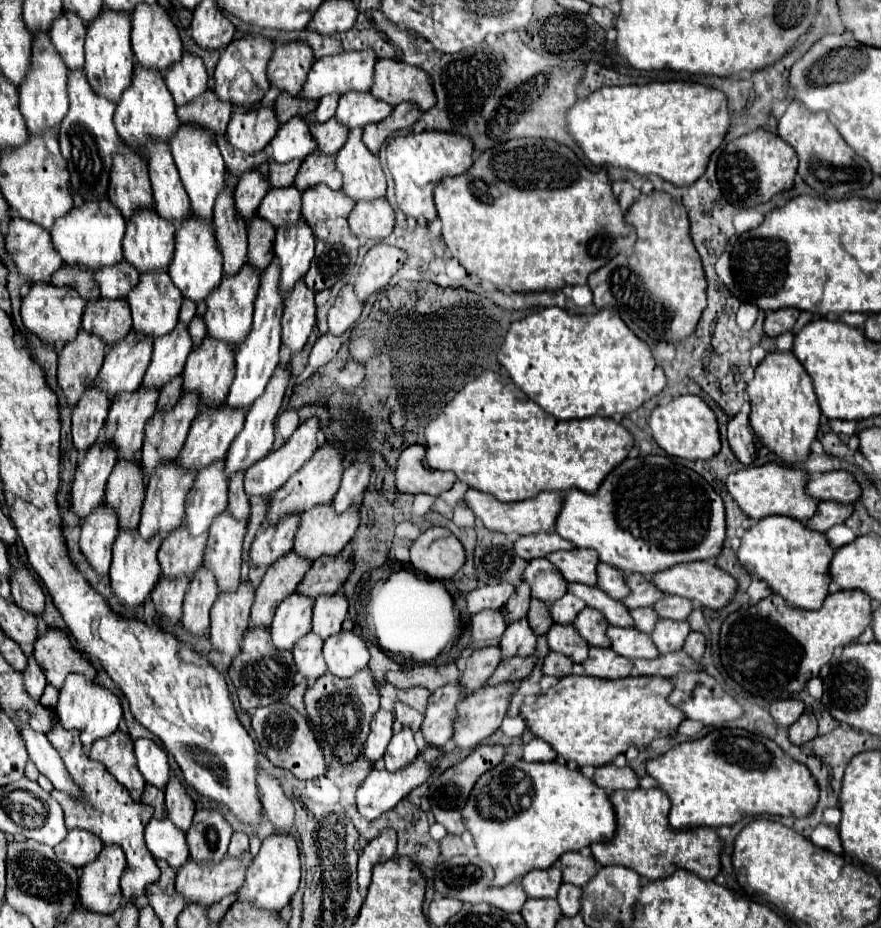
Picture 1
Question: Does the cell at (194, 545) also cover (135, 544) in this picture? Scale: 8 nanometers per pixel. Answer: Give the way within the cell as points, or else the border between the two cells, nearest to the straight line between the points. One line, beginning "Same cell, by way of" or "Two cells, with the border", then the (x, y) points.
Two cells, with the border (161, 574), (162, 569), (157, 555), (160, 546), (162, 545), (163, 537)

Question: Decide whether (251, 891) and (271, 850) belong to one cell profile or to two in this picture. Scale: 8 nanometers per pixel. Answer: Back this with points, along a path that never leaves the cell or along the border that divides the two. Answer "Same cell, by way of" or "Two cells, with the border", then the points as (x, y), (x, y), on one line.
Same cell, by way of (258, 879)

